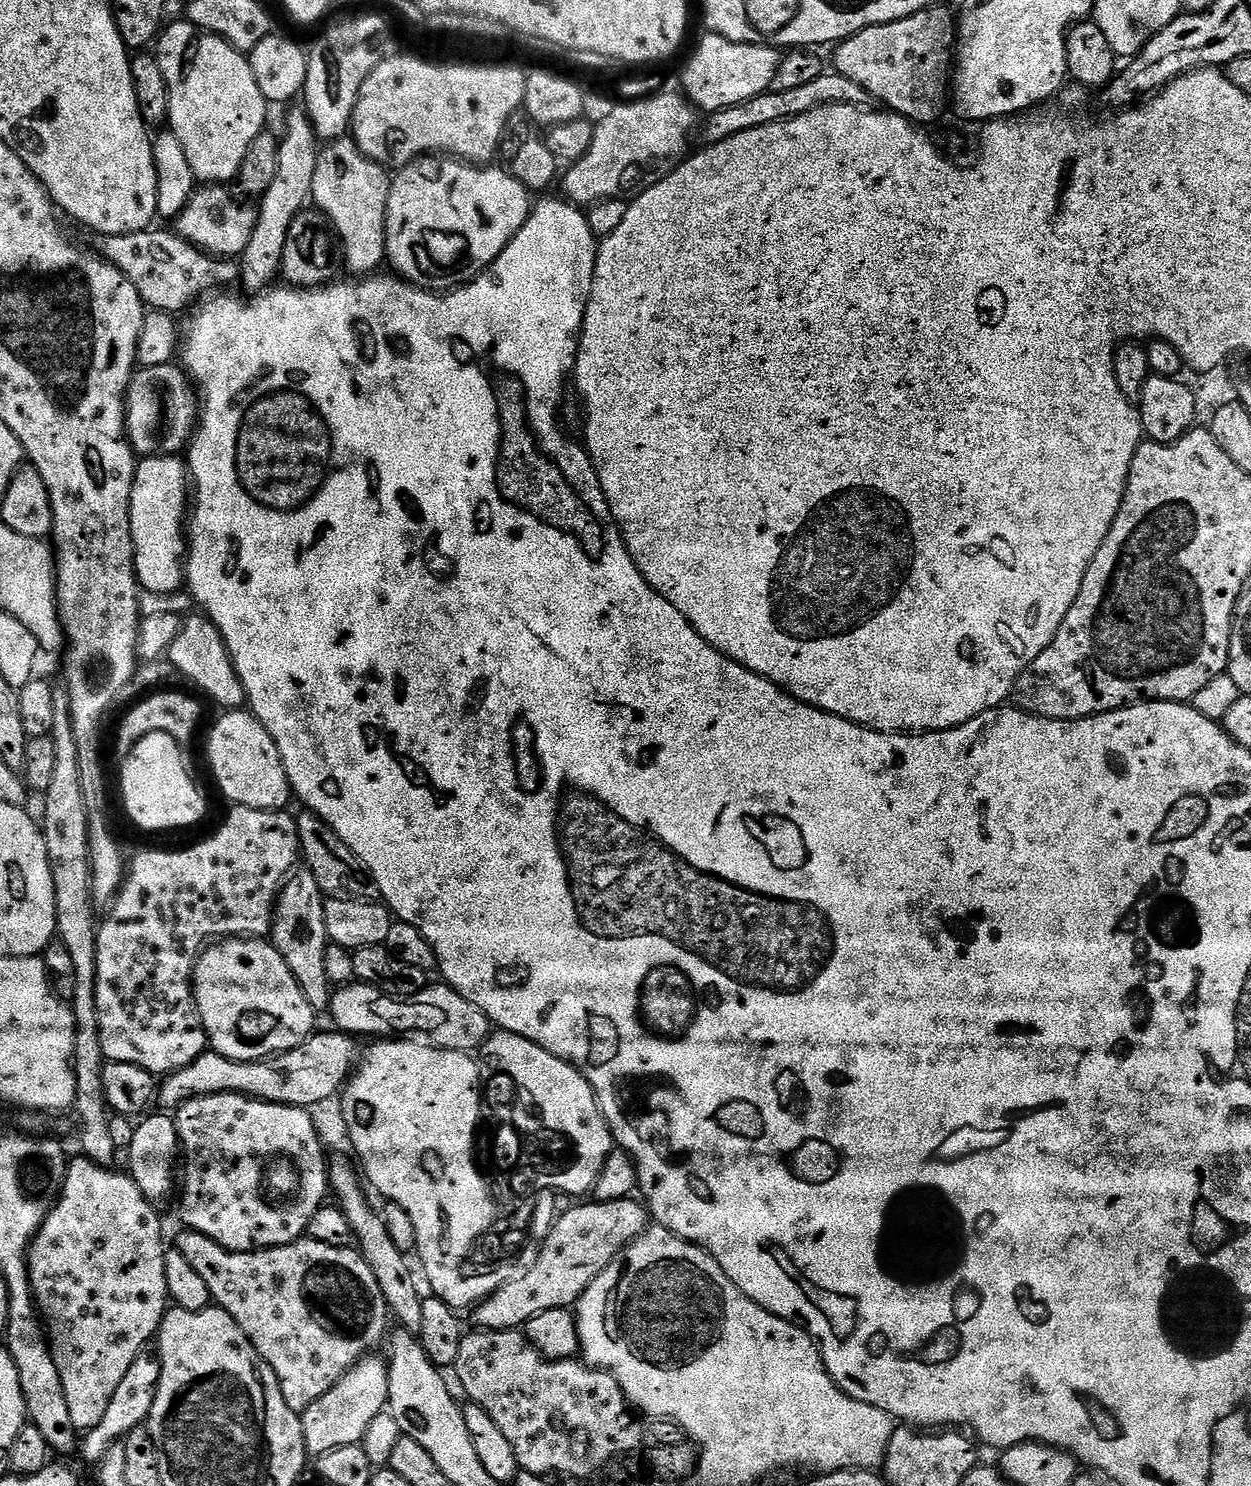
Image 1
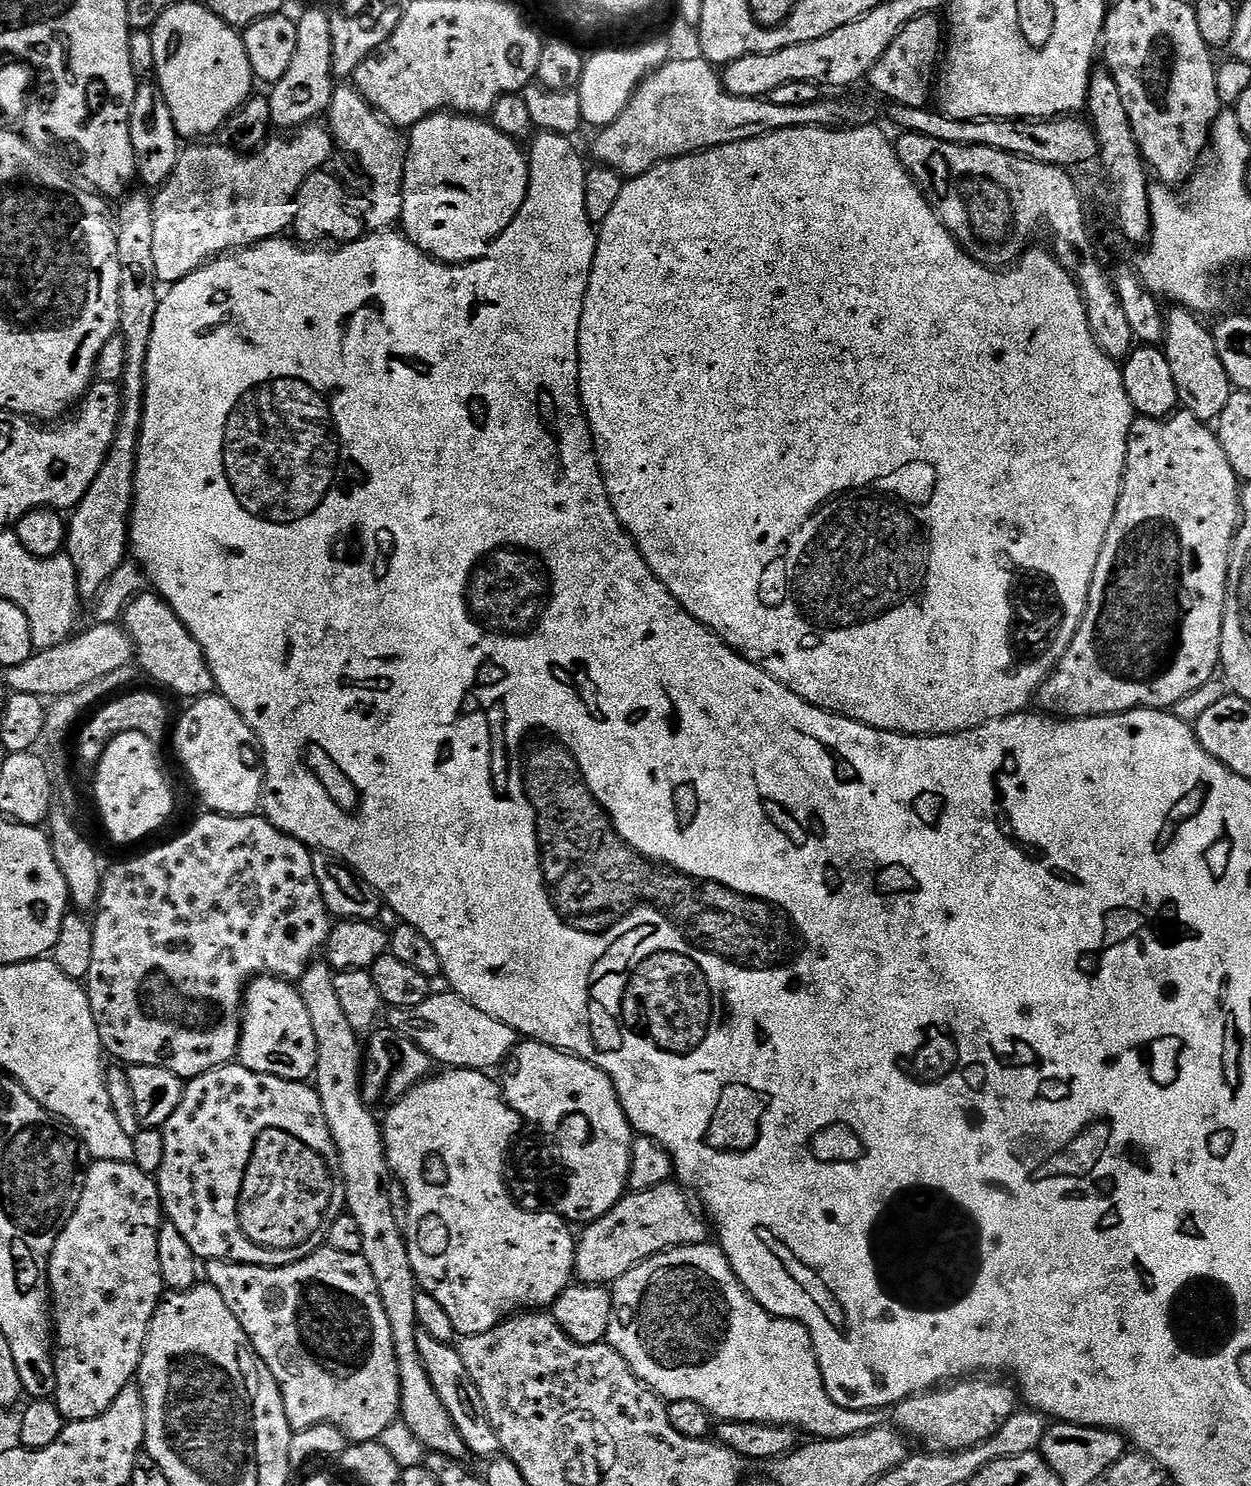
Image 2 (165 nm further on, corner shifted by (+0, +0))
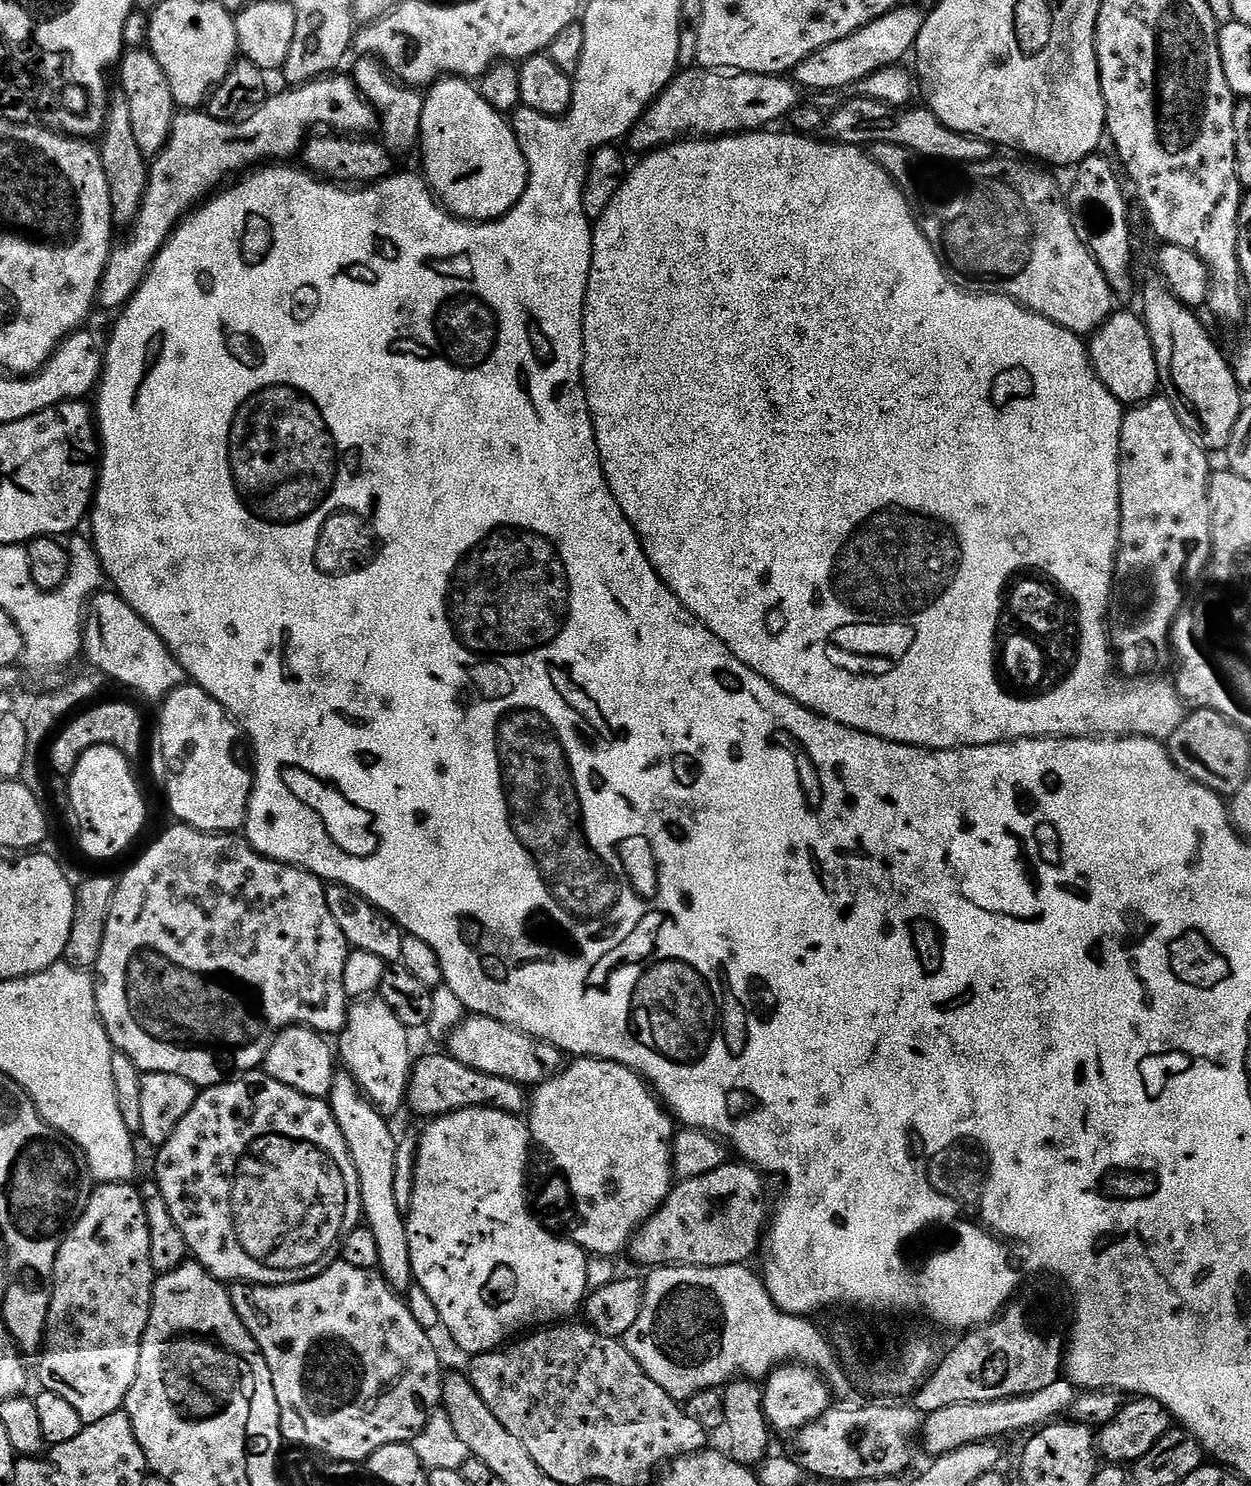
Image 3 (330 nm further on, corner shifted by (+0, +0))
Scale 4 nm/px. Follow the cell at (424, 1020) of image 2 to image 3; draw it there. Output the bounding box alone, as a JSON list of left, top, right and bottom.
[446,1015,562,1086]

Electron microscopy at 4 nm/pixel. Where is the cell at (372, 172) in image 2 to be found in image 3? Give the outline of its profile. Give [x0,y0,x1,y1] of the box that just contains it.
[350,55,425,154]

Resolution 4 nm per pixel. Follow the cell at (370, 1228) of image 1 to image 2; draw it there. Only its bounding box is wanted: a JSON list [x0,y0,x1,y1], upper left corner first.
[418,1330,500,1458]

